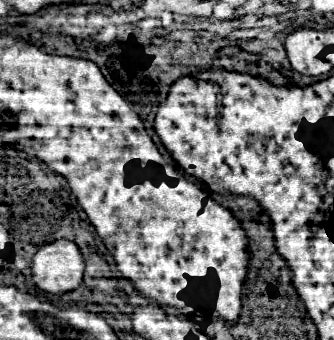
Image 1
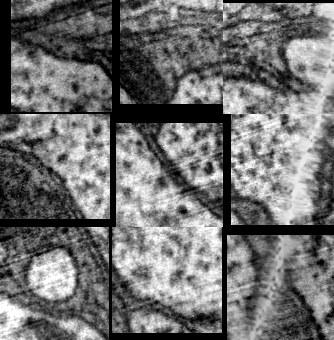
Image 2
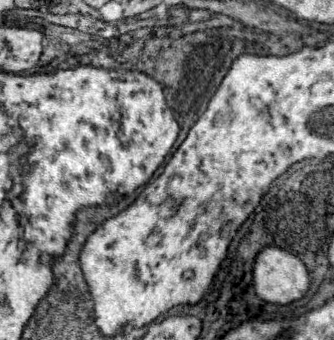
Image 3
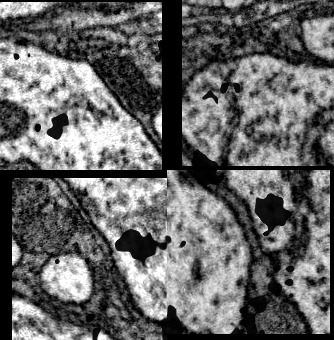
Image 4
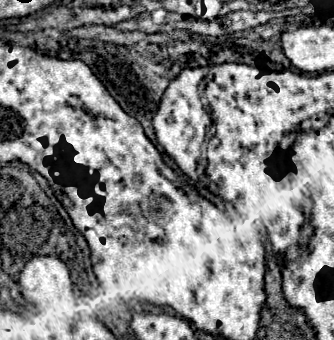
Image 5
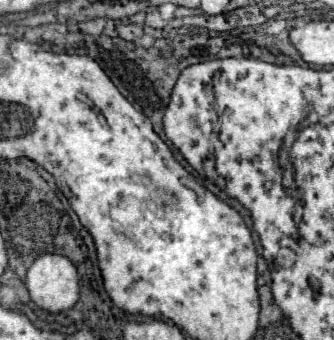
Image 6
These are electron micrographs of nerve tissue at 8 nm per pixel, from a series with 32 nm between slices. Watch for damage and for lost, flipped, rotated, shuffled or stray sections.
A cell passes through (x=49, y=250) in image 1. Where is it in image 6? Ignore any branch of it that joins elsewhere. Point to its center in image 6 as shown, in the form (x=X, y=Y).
(x=52, y=281)

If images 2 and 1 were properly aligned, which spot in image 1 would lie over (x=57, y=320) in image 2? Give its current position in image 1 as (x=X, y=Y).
(x=62, y=314)

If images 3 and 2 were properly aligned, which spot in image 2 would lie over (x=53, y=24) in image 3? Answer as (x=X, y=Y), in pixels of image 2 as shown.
(x=274, y=30)

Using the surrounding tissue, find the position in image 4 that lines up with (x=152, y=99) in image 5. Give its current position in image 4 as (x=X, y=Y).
(x=155, y=97)

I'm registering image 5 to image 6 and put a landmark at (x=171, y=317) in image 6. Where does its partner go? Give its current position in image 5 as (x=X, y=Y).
(x=178, y=313)

